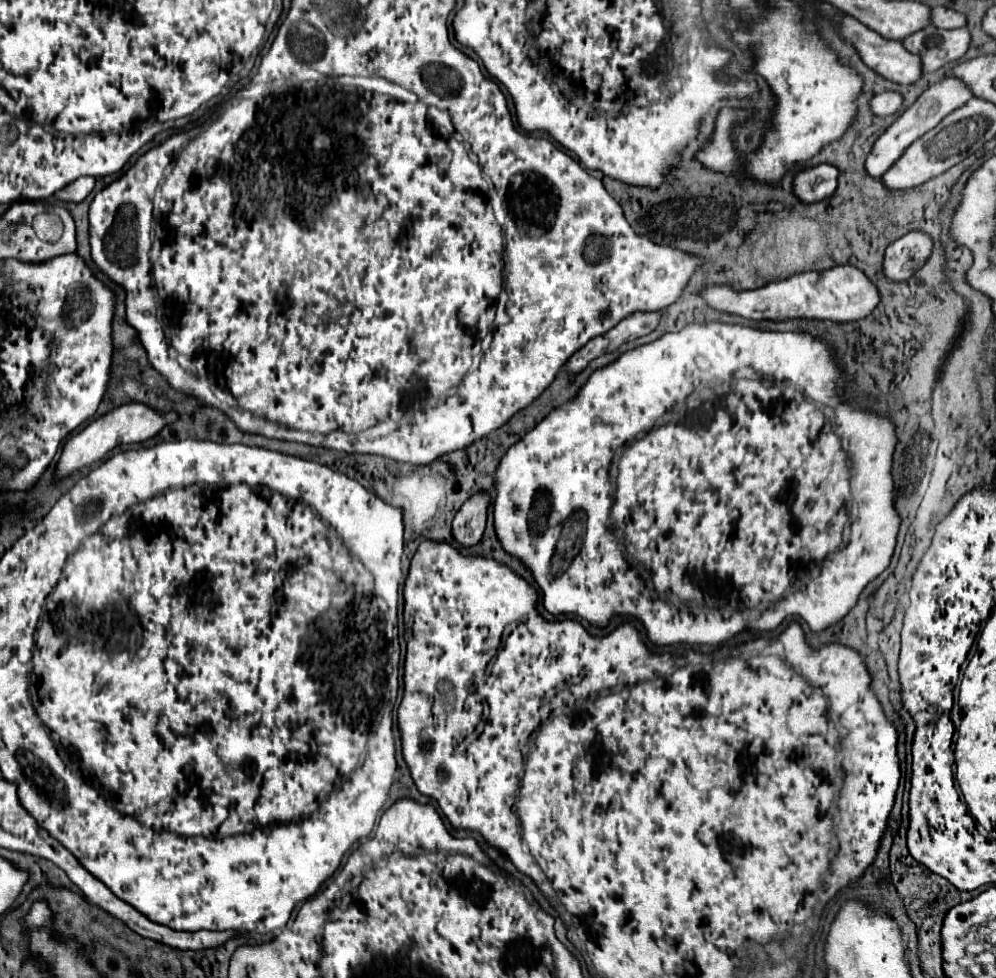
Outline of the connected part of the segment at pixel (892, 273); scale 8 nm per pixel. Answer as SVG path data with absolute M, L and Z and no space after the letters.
M922 230L908 232L886 248L884 274L892 280L908 280L932 254L932 236Z

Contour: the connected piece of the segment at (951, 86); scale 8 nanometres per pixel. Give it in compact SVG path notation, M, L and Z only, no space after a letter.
M956 76L954 78L944 78L938 84L930 86L910 108L906 108L902 112L902 116L886 130L886 134L882 134L882 138L878 138L878 142L874 144L872 154L866 158L868 174L870 176L886 174L894 166L894 162L906 152L906 146L910 146L912 142L922 138L926 134L926 130L932 130L934 126L938 126L950 112L954 112L956 108L964 106L972 98L974 98L972 90L960 78L956 78Z

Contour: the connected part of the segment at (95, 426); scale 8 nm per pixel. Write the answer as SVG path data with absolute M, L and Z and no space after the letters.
M132 402L132 404L124 404L120 408L114 408L112 412L96 418L90 426L86 426L80 434L72 436L66 446L64 446L64 452L60 456L60 464L58 464L58 476L68 476L72 474L74 470L82 468L82 466L90 466L98 460L102 460L112 448L116 448L118 444L136 444L136 442L144 442L144 440L150 440L158 434L158 430L166 428L168 424L176 422L176 414L174 412L160 412L160 410L154 410L146 404L140 404L140 402Z

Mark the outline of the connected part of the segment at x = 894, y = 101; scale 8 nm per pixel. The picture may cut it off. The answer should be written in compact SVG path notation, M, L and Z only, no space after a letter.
M882 92L882 94L874 96L870 104L872 104L874 114L878 114L878 116L890 116L890 114L896 114L902 108L904 96L898 94L898 92Z

